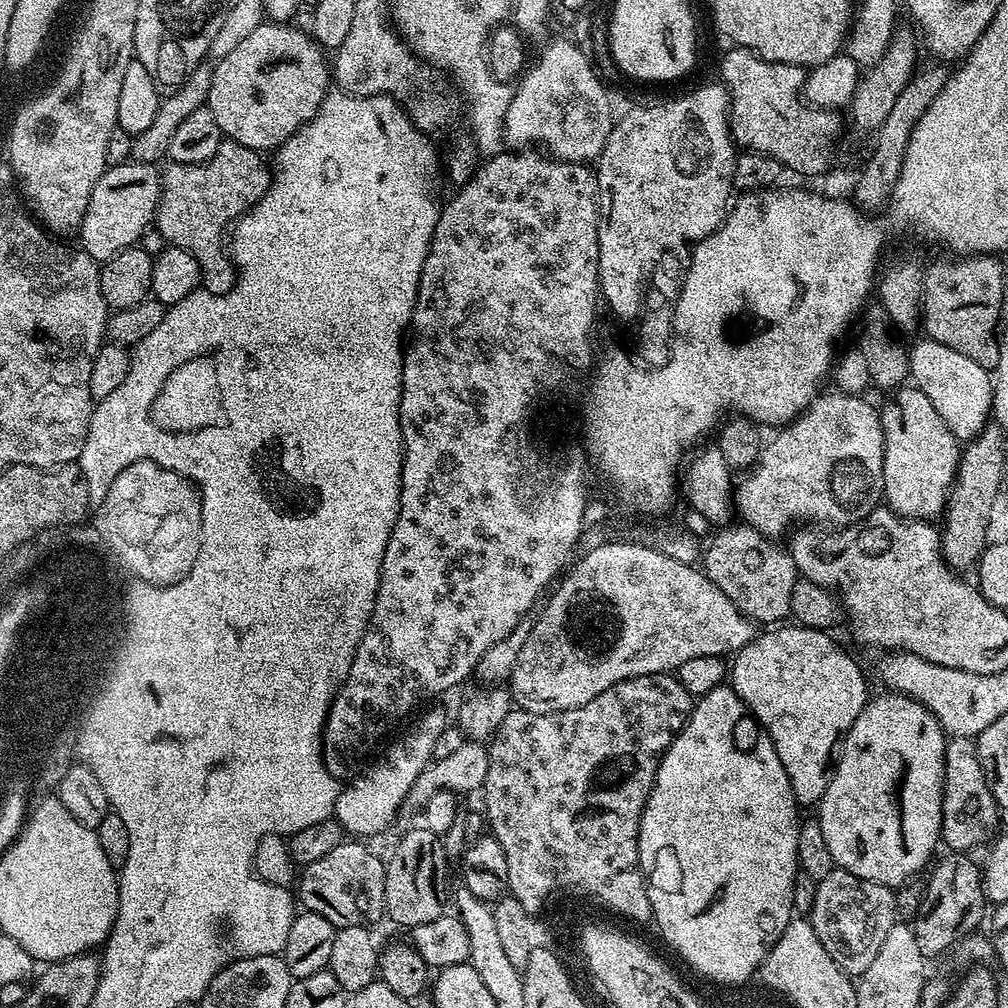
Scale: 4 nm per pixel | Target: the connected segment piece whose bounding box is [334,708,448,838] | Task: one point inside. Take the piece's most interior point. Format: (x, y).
(369, 802)

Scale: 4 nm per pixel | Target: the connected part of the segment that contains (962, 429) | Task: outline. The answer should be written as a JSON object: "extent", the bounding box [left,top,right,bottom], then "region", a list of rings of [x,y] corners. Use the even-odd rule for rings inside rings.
{"extent":[908,338,992,442],"region":[[[921,338],[916,345],[911,345],[908,354],[908,371],[915,387],[930,398],[938,418],[956,435],[957,441],[969,442],[990,424],[992,415],[992,376],[989,369],[978,366],[966,354],[942,346],[942,342]]]}

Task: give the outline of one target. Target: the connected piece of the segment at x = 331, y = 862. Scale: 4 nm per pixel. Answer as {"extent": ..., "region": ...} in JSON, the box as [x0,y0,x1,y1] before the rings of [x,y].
{"extent":[298,842,385,928],"region":[[[345,842],[334,846],[334,850],[330,850],[330,854],[322,854],[322,858],[318,858],[318,862],[310,862],[309,864],[303,865],[302,871],[304,872],[300,876],[300,896],[298,892],[298,900],[301,905],[307,911],[313,912],[314,914],[322,914],[322,918],[326,918],[326,922],[330,922],[335,928],[345,928],[346,926],[358,926],[359,924],[367,925],[369,923],[368,916],[381,916],[385,915],[384,910],[384,866],[385,861],[379,860],[370,849],[367,848],[367,843],[364,842]]]}

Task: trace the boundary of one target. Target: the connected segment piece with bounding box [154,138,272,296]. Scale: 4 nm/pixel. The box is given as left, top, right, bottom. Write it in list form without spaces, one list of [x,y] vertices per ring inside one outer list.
[[[227,138],[221,139],[218,150],[211,160],[205,164],[173,164],[163,169],[160,178],[160,201],[156,207],[154,227],[160,231],[162,238],[173,248],[186,250],[200,263],[200,278],[203,291],[221,296],[229,291],[236,281],[235,269],[229,253],[220,243],[225,243],[226,229],[233,222],[240,219],[251,205],[257,204],[266,194],[272,182],[272,173],[269,165],[264,165],[265,157],[254,151],[253,148],[242,146],[238,142]]]

